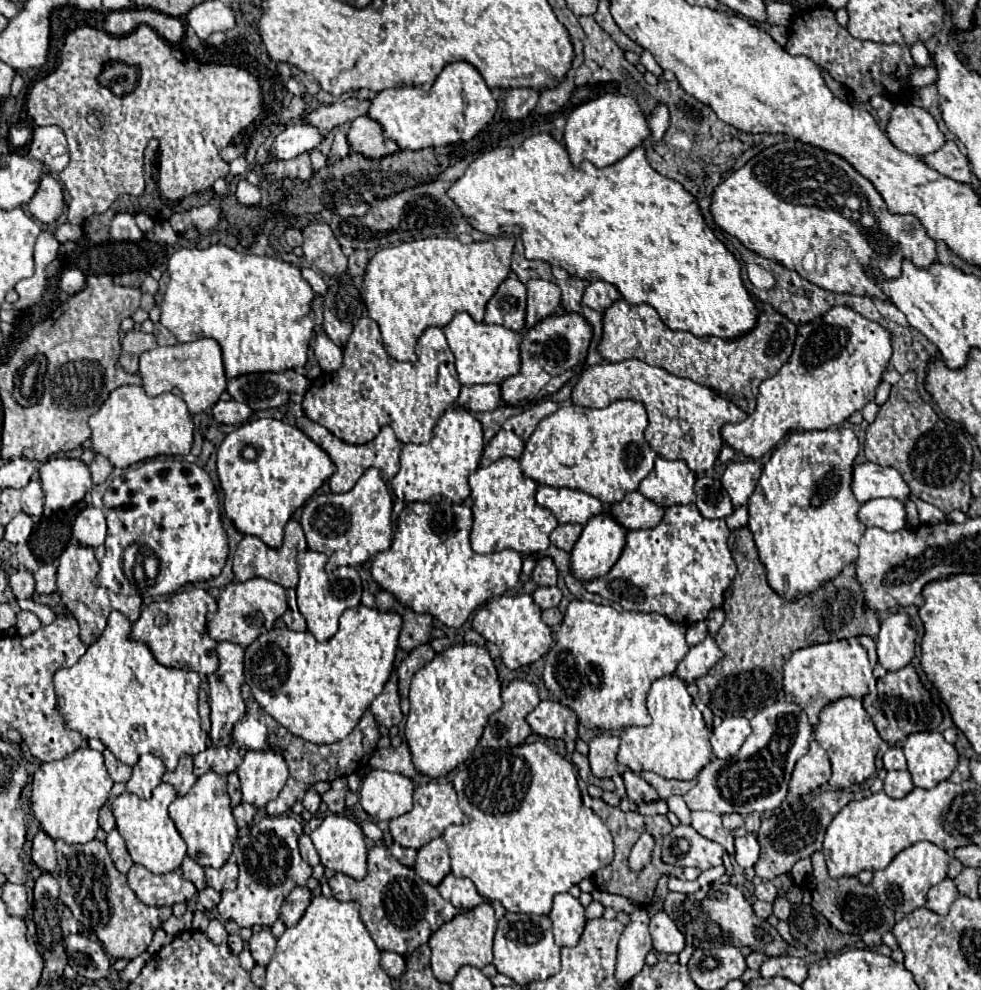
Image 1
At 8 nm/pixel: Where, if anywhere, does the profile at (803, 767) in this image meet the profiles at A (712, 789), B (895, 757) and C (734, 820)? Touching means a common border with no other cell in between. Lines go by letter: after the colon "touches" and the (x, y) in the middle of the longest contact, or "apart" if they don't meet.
A: touches (795, 765)
B: apart
C: apart

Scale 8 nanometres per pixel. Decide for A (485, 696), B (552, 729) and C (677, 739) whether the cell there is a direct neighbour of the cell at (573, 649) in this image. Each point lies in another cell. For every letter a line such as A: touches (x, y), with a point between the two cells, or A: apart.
A: apart
B: touches (567, 708)
C: touches (646, 704)

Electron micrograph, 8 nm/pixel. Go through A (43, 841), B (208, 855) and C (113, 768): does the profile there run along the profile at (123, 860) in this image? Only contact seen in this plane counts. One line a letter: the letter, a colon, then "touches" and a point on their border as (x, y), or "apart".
A: apart
B: apart
C: apart

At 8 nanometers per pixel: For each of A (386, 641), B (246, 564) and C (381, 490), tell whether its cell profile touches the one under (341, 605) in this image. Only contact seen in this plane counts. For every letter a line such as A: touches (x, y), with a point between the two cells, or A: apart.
A: touches (337, 627)
B: touches (297, 567)
C: touches (319, 552)

